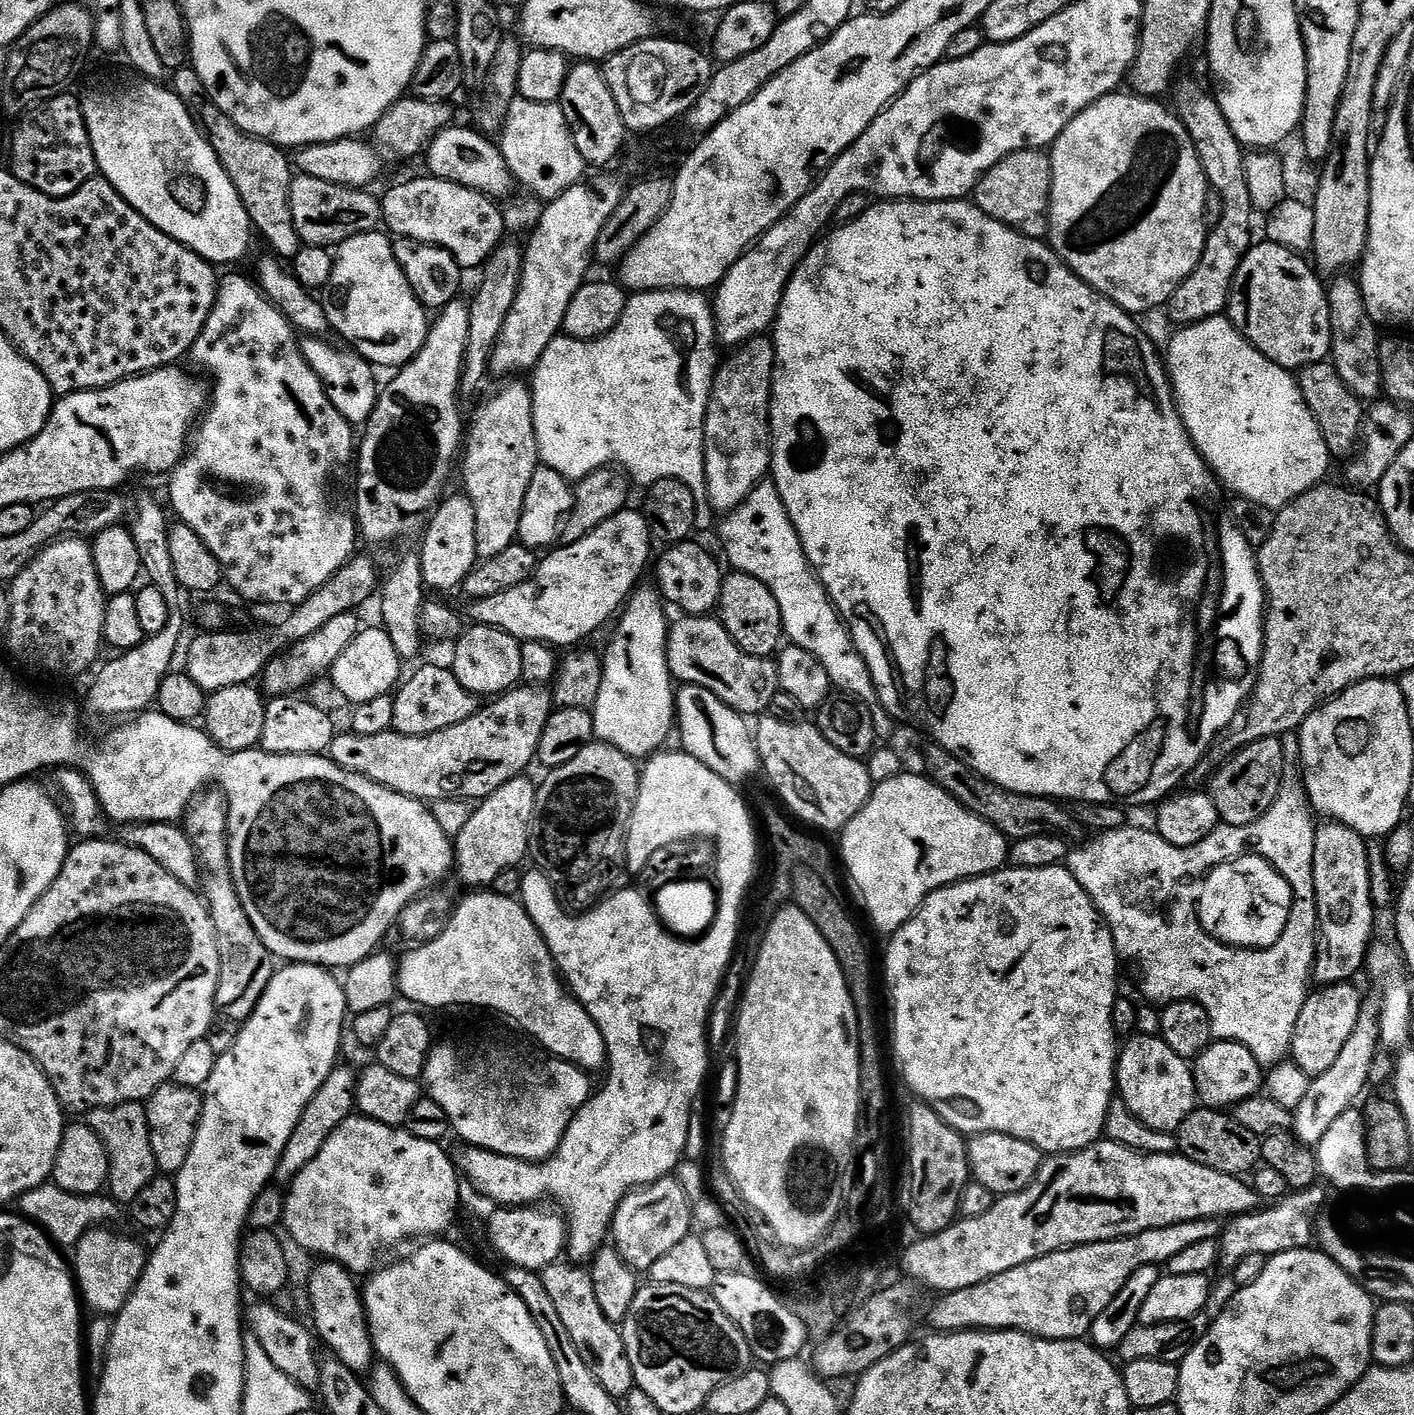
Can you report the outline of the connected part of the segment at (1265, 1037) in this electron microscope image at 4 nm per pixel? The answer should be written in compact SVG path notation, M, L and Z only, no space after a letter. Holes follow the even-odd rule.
M1285 767L1284 781L1280 783L1278 790L1278 798L1270 806L1270 810L1266 810L1266 814L1262 814L1262 818L1258 818L1254 822L1250 822L1246 826L1230 826L1224 824L1214 829L1209 836L1202 838L1202 842L1198 842L1194 846L1186 846L1179 848L1170 842L1166 842L1166 838L1162 838L1159 832L1144 828L1131 828L1125 826L1122 828L1111 828L1109 832L1102 832L1093 835L1093 840L1085 842L1081 848L1073 847L1069 851L1066 866L1074 874L1074 878L1084 887L1088 897L1094 902L1094 906L1100 912L1100 917L1107 924L1108 929L1112 932L1112 937L1116 943L1117 953L1121 957L1129 956L1132 960L1140 963L1140 968L1144 971L1144 997L1145 1001L1151 1002L1156 1006L1171 1004L1174 1000L1193 1000L1198 1002L1206 1010L1206 1014L1210 1014L1210 1026L1212 1027L1212 1035L1216 1040L1232 1040L1235 1044L1246 1046L1246 1050L1250 1050L1250 1054L1254 1054L1254 1058L1262 1066L1271 1066L1280 1063L1292 1051L1292 1039L1294 1038L1294 1026L1298 1022L1298 1014L1302 1014L1302 1006L1308 1000L1310 995L1310 987L1308 988L1308 980L1313 979L1314 965L1316 962L1316 945L1318 943L1318 925L1316 922L1316 891L1314 890L1314 838L1318 827L1317 821L1312 821L1314 817L1314 809L1308 803L1308 791L1304 789L1304 777L1299 767ZM1244 848L1254 850L1254 852L1262 852L1266 854L1266 866L1270 870L1278 870L1290 884L1292 888L1296 888L1296 904L1294 904L1294 912L1292 912L1292 920L1288 924L1286 932L1278 932L1278 936L1270 942L1270 944L1250 944L1252 948L1238 948L1238 952L1234 950L1226 950L1214 942L1210 942L1198 928L1198 922L1194 918L1194 876L1202 874L1202 870L1206 870L1208 866L1212 866L1214 862L1220 862L1232 854L1242 852Z

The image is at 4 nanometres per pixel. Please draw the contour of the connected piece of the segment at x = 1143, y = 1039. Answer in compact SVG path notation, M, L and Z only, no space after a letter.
M1136 1034L1128 1042L1119 1053L1114 1077L1119 1099L1124 1100L1128 1109L1143 1124L1150 1126L1150 1130L1175 1133L1198 1104L1193 1065L1174 1054L1174 1050L1170 1050L1159 1036Z

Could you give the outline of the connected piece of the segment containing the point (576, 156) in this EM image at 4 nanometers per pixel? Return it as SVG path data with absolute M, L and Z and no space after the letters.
M517 95L501 128L498 147L513 179L541 201L560 197L570 186L583 181L586 165L558 102L531 102Z

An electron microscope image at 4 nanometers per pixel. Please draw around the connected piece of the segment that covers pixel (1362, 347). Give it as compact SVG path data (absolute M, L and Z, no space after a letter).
M1336 278L1333 284L1330 284L1330 287L1327 289L1328 294L1328 305L1330 306L1330 318L1332 319L1332 350L1330 353L1331 363L1336 365L1336 372L1342 378L1342 382L1345 384L1349 390L1354 393L1355 396L1359 396L1361 401L1372 402L1381 395L1382 392L1382 381L1380 378L1380 341L1382 339L1381 333L1376 333L1378 331L1378 326L1370 318L1370 314L1366 310L1364 305L1364 299L1362 298L1362 290L1360 289L1359 283L1355 279L1352 280L1340 280L1344 278Z

